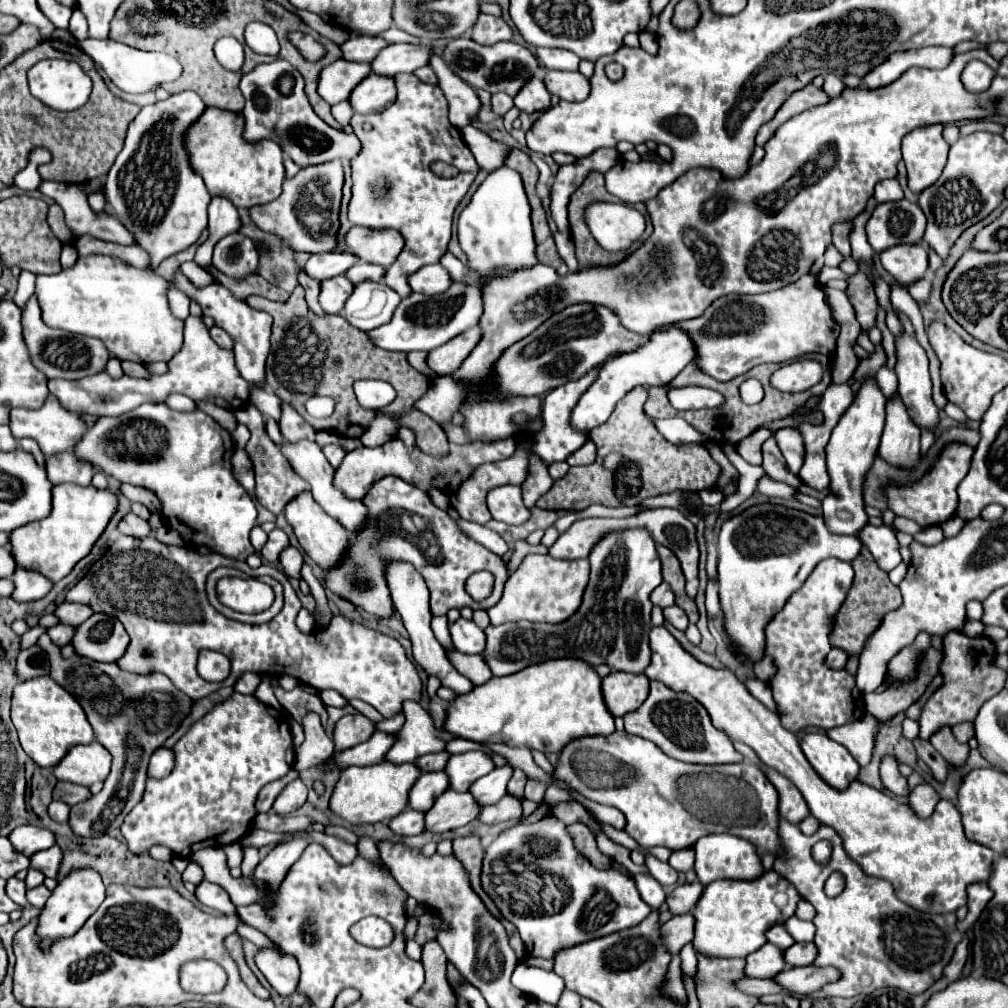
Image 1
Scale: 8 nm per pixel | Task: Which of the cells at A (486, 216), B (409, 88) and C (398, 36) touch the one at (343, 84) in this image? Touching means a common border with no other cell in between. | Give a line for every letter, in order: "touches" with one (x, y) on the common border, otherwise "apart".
A: apart
B: apart
C: apart

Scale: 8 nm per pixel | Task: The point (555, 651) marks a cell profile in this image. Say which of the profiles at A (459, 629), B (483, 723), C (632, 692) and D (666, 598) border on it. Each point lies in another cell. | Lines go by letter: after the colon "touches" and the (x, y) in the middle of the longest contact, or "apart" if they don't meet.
A: touches (485, 641)
B: touches (543, 662)
C: touches (628, 672)
D: touches (651, 592)

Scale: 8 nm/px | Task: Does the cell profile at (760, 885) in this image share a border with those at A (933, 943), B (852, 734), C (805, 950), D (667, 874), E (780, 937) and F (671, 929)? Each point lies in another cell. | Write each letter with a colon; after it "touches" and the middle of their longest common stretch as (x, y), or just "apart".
A: touches (788, 882)
B: apart
C: apart
D: apart
E: touches (769, 928)
F: touches (693, 926)

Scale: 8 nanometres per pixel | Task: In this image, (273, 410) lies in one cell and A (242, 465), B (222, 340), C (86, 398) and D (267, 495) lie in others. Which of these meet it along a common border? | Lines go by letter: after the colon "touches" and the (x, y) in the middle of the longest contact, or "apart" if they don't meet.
A: apart
B: apart
C: touches (250, 393)
D: touches (258, 410)

